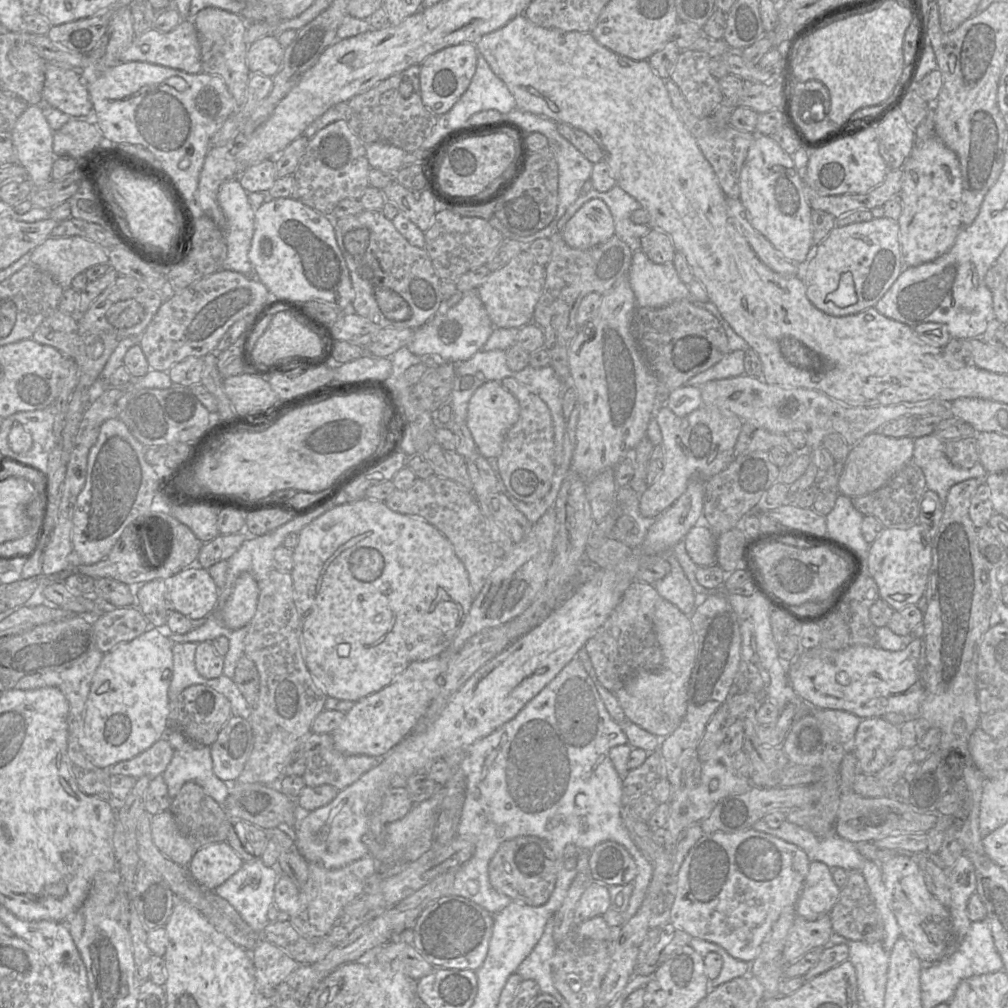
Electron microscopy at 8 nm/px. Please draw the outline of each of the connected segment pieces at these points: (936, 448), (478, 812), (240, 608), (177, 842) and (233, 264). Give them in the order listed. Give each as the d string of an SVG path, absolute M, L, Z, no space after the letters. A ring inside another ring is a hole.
M933 434L916 438L912 456L923 471L926 489L934 491L943 506L953 485L971 478L984 479L988 474L980 462L970 469L954 466L945 454L947 441L949 440L941 440Z
M577 657L573 658L536 697L529 701L519 711L519 713L514 718L503 724L501 727L489 735L479 739L465 750L465 757L462 761L462 770L466 778L467 792L457 827L457 836L461 839L471 841L474 844L474 852L467 861L462 863L454 870L453 884L447 890L447 895L445 896L465 897L480 905L492 915L504 909L509 903L511 903L512 899L505 894L496 891L492 887L489 881L488 865L503 842L517 837L535 836L545 840L549 844L556 857L556 863L558 863L558 859L564 859L564 849L568 844L575 845L579 850L592 850L595 846L602 842L613 841L622 845L628 851L637 867L637 874L633 881L634 889L629 900L628 908L624 913L626 919L634 916L646 896L647 888L652 877L653 866L652 862L645 857L645 855L636 847L630 838L621 817L621 806L624 799L622 784L623 778L614 768L614 765L610 760L609 752L613 747L625 744L628 744L627 736L621 730L619 724L615 722L608 713L592 679L586 672L581 661ZM553 818L559 820L559 825L554 828L548 828L547 825Z
M242 572L235 581L233 592L220 611L224 625L231 630L247 626L252 620L259 596L259 587L249 572Z
M170 810L151 815L154 844L169 859L187 867L197 849L182 835Z
M239 178L223 182L217 194L218 204L226 218L226 229L223 231L227 246L227 257L221 269L236 271L247 276L253 276L253 268L248 253L254 234L255 210L248 200L247 191L241 186Z

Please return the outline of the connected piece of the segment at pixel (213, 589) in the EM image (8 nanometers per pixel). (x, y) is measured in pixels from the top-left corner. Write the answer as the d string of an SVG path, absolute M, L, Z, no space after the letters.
M192 565L167 580L167 585L175 610L190 620L207 618L214 611L219 589L207 569Z

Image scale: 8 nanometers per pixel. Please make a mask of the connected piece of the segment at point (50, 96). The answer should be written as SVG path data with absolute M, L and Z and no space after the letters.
M46 64L42 101L72 118L91 117L93 105L79 71Z

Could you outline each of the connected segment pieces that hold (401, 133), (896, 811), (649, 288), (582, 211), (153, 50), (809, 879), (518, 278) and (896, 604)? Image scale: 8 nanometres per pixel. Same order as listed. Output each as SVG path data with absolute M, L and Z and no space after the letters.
M413 65L347 102L346 121L362 143L387 143L406 153L420 148L438 120L438 116L430 112L422 102L420 69L420 65Z
M853 751L846 752L840 765L840 805L834 830L843 839L853 843L874 842L882 838L902 833L927 833L934 828L939 814L914 810L905 800L887 797L867 798L853 789L856 775L860 772L858 760Z
M642 250L635 251L632 257L632 264L628 271L628 279L636 297L637 307L661 308L674 301L687 299L694 305L705 308L719 320L725 329L729 341L730 352L736 350L746 351L750 348L749 344L740 337L724 319L717 306L712 301L702 302L690 293L688 285L680 279L673 261L670 263L656 264L652 262Z
M592 199L580 207L561 234L570 247L589 249L615 235L614 219L603 200Z
M183 19L170 32L159 32L155 28L136 36L130 46L121 53L119 62L148 62L189 74L202 72L201 47L193 19Z
M820 861L810 862L801 893L795 905L796 915L816 920L829 914L838 900L840 888L835 884L832 870Z
M525 248L504 267L493 271L478 287L480 297L495 328L522 328L533 322L536 305L542 295L546 269Z
M918 523L910 528L884 528L870 544L868 572L876 582L880 598L895 611L916 605L924 595L932 564L931 540L926 540Z

